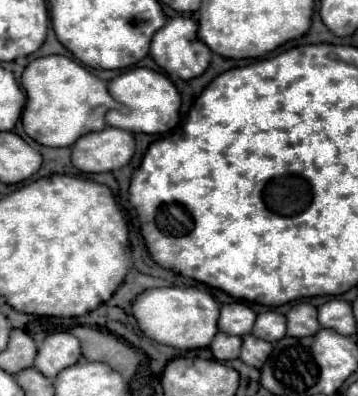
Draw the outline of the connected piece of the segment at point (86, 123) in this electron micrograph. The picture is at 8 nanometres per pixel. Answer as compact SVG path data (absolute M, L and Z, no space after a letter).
M49 55L31 61L21 75L21 85L27 93L27 105L21 115L25 133L39 145L47 147L73 145L79 137L103 129L105 113L119 109L119 103L109 95L105 81L63 55Z

